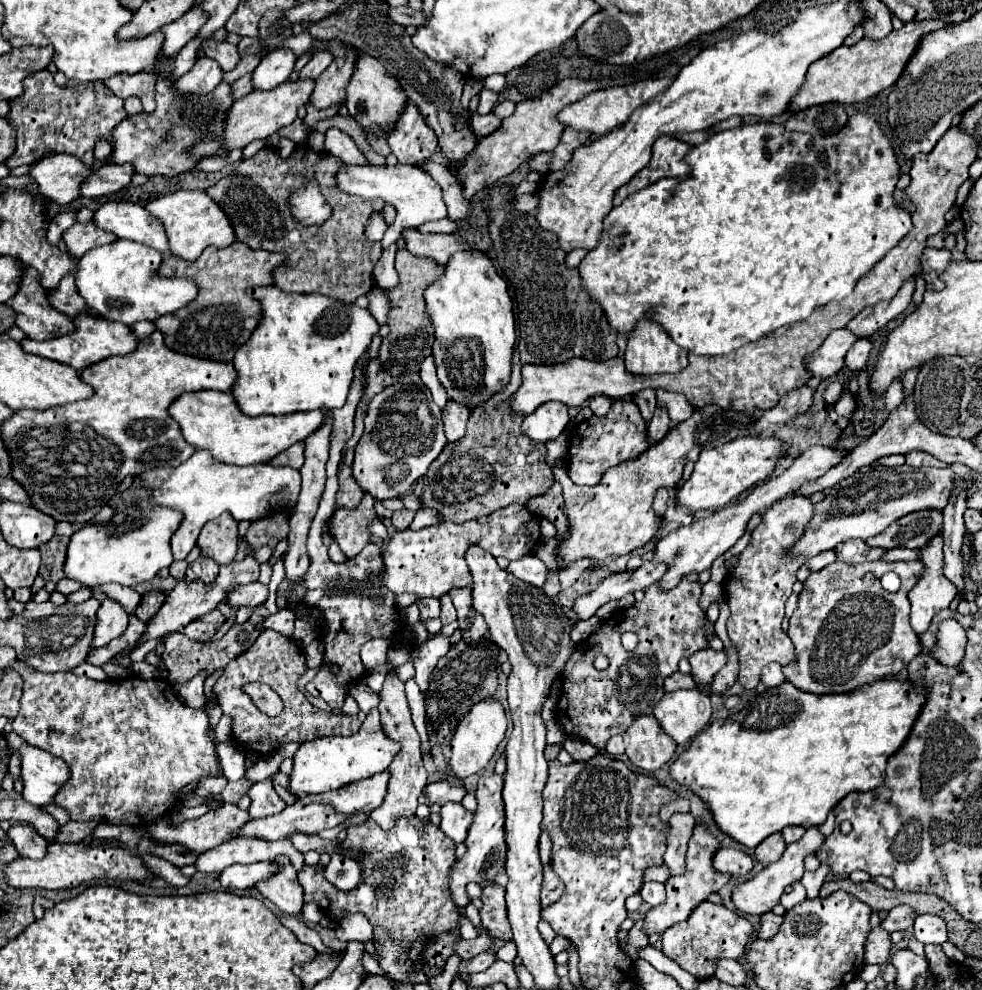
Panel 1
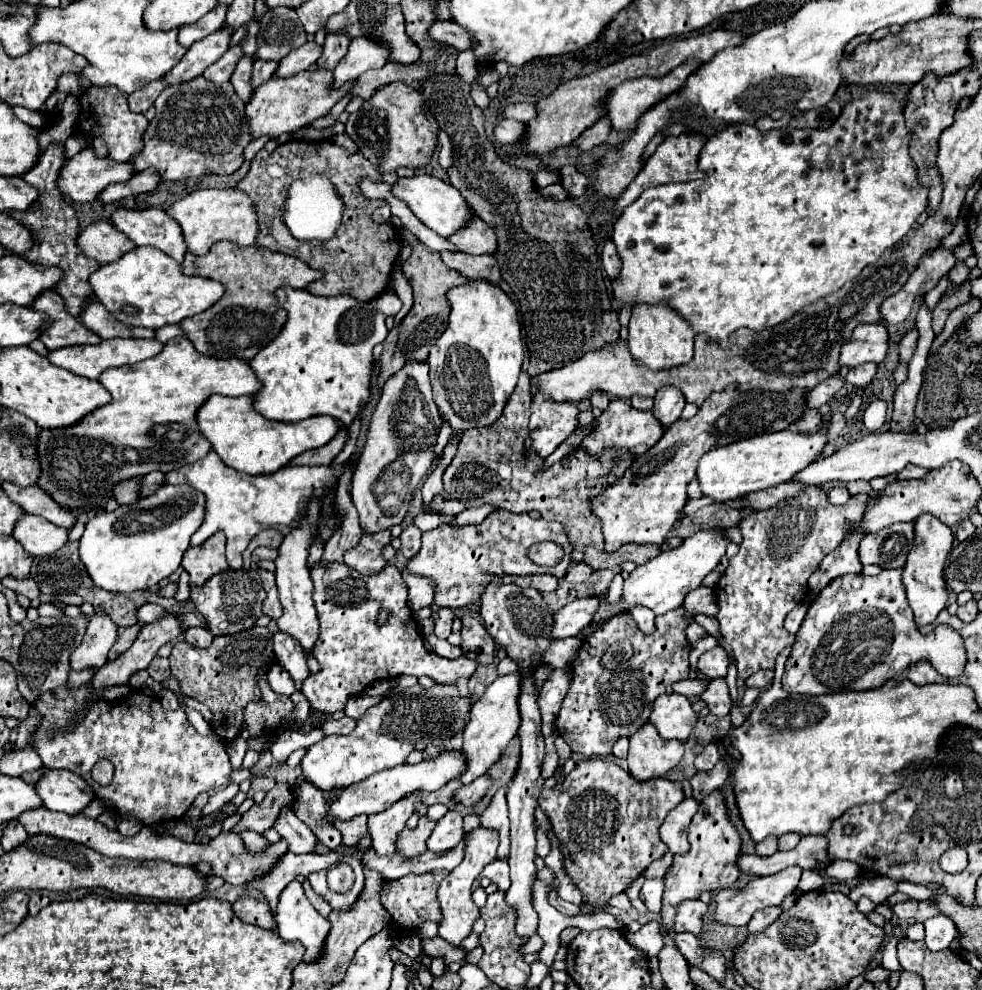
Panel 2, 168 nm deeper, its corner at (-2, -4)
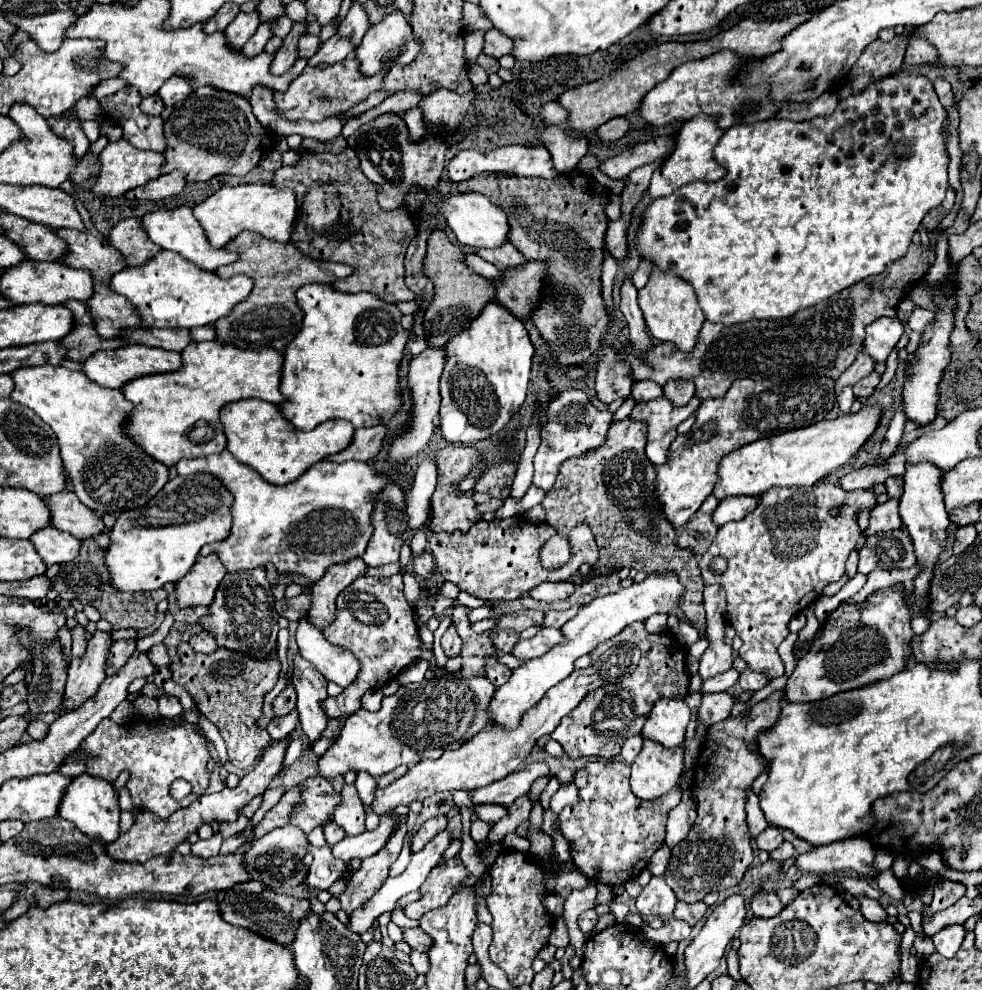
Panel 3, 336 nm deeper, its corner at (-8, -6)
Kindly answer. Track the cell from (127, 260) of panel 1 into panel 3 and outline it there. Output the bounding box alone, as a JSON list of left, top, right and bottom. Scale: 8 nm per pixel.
[111,250,253,328]

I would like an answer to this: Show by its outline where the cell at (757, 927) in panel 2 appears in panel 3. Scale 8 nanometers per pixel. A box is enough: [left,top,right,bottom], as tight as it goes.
[749,890,783,918]

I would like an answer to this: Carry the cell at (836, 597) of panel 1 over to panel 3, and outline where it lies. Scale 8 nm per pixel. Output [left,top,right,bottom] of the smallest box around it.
[785,590,911,702]

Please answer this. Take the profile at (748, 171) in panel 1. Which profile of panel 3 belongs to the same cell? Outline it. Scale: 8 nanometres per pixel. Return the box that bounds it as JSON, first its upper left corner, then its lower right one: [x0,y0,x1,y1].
[639,70,949,324]

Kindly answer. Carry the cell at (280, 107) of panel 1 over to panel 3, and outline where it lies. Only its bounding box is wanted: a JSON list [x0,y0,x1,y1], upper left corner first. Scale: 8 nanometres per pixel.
[275,56,385,122]

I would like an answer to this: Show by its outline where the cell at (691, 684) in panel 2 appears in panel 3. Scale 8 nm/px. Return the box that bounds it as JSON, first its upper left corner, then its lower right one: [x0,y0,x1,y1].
[703,668,739,692]

